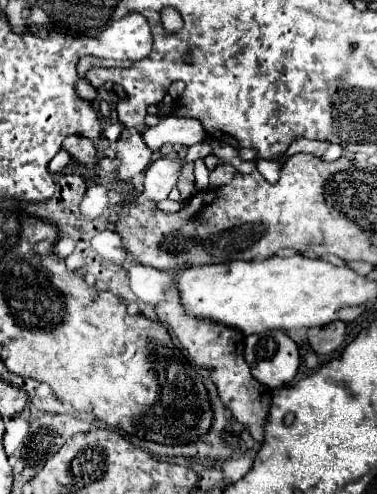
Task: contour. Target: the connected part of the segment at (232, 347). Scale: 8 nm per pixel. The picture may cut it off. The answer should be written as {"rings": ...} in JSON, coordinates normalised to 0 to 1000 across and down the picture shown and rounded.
{"rings":[[[469,581],[443,589],[438,609],[427,617],[416,617],[411,630],[422,638],[422,650],[438,654],[443,662],[454,662],[454,670],[469,678],[469,686],[475,686],[480,702],[496,711],[501,727],[512,735],[523,735],[528,743],[554,747],[565,775],[576,779],[581,804],[597,816],[597,824],[613,828],[618,844],[634,856],[660,864],[676,893],[692,893],[698,889],[698,856],[708,848],[714,820],[719,820],[719,787],[687,779],[682,767],[666,759],[660,739],[650,735],[650,723],[645,723],[650,678],[613,662],[592,662],[592,658],[570,658],[560,650],[501,642],[480,621]]]}

